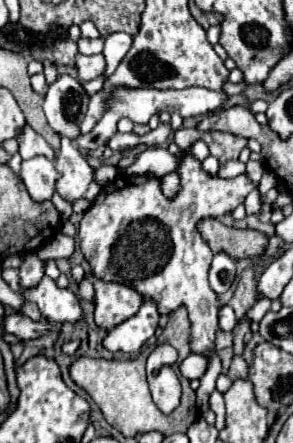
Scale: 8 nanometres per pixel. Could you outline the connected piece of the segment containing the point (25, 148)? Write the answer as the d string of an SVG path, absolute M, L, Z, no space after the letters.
M25 128L25 130L21 132L21 136L17 138L17 142L19 142L19 154L23 156L23 160L33 158L33 156L39 156L39 154L47 156L51 162L55 160L53 148L51 148L51 146L45 142L45 138L39 136L33 128Z

